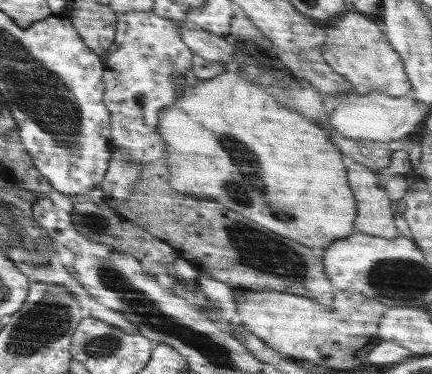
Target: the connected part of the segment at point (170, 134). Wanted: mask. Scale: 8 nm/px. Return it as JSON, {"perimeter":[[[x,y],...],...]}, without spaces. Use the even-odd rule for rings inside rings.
{"perimeter":[[[236,66],[229,67],[219,76],[204,82],[195,80],[190,75],[186,78],[186,86],[182,88],[180,95],[176,95],[176,101],[172,102],[172,105],[166,107],[166,109],[160,111],[159,121],[157,122],[158,129],[156,130],[158,130],[160,138],[164,140],[164,144],[167,146],[168,156],[165,160],[166,162],[170,162],[169,172],[171,176],[169,176],[169,182],[171,186],[181,193],[188,194],[192,198],[207,199],[209,202],[215,201],[220,205],[225,205],[229,210],[243,214],[246,218],[260,224],[260,226],[273,230],[276,234],[291,238],[293,241],[313,249],[324,250],[339,238],[344,238],[356,232],[354,228],[354,221],[357,217],[356,202],[353,192],[349,187],[347,169],[342,166],[343,154],[329,142],[324,131],[316,128],[314,124],[310,124],[308,120],[304,120],[302,116],[290,112],[288,108],[280,106],[278,101],[274,100],[274,97],[266,94],[262,88],[256,86],[256,84],[260,84],[258,81],[254,81],[254,84],[252,84],[250,80],[242,80],[238,76],[238,72],[240,72],[240,68]]]}

